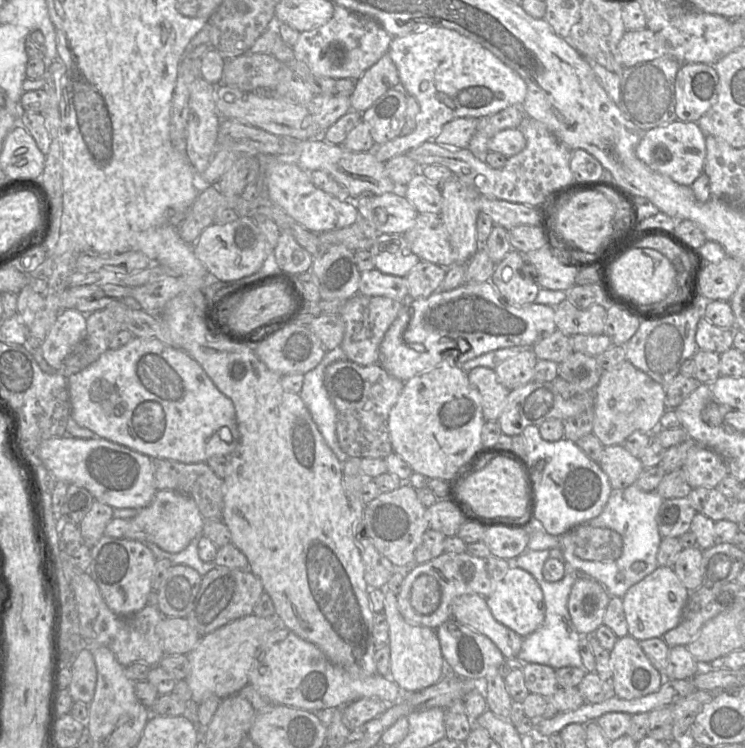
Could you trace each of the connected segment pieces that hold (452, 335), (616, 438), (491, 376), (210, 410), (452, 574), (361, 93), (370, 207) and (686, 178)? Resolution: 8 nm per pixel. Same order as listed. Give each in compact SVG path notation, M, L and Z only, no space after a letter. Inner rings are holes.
M464 283L426 298L407 299L380 344L379 362L390 375L406 382L441 364L464 362L502 348L533 347L557 330L555 308L507 302L493 284Z
M625 359L625 361L614 368L605 370L594 389L594 422L592 433L600 440L604 447L622 445L635 431L651 433L652 430L663 429L660 425L660 419L666 410L665 387Z
M476 367L467 374L470 383L480 393L485 421L497 421L510 390L498 381L495 371L488 367Z
M133 337L118 349L106 350L94 363L67 377L67 381L71 417L79 426L151 459L204 463L216 455L228 456L240 442L232 400L215 386L187 352L158 339Z
M444 552L442 555L434 558L433 560L429 562L425 562L423 564L416 565L411 570L411 572L419 573L421 571L429 571L431 573L434 573L437 576L435 577L435 579L437 580L441 588L441 601L440 601L439 607L437 608L435 612L433 612L430 615L421 615L422 618L416 616L418 623L426 624L428 628L436 631L440 625L442 625L444 622L452 618L452 602L458 596L461 596L464 594L478 594L478 595L483 596L484 598L487 598L491 594L491 581L490 581L490 574L488 577L488 569L487 569L488 563L487 561L484 561L484 560L488 559L489 557L493 557L497 559L497 557L493 555L490 555L485 558L478 558L478 557L471 556L465 552L461 554Z
M388 52L355 81L351 110L363 113L389 89L399 88L398 70Z
M391 192L363 195L351 201L355 202L359 218L368 221L380 234L404 234L418 215L405 196Z
M677 119L673 123L650 129L644 133L636 147L636 156L652 170L671 178L684 186L691 186L704 172L706 157L706 135L698 123L682 122Z

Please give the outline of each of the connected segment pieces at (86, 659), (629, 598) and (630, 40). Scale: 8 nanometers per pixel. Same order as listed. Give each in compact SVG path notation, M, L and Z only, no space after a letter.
M81 650L71 665L72 679L68 686L74 702L89 704L94 696L97 670L92 652Z
M658 566L651 574L631 586L622 597L628 635L638 641L663 637L680 623L689 594L690 591L682 584L673 567Z
M648 28L626 31L617 49L623 68L669 55L669 45L666 39Z

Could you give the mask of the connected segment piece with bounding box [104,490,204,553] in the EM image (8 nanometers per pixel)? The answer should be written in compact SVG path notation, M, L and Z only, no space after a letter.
M157 490L152 501L138 510L132 518L112 518L107 524L104 535L132 539L140 542L151 542L169 553L178 553L184 550L199 534L202 534L204 518L192 497L172 490Z

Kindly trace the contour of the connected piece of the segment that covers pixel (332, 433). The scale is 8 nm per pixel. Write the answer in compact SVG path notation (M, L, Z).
M340 346L327 351L321 362L304 374L303 386L299 395L327 445L338 460L344 462L349 456L339 445L336 433L337 410L324 385L326 367L339 360L348 360Z

